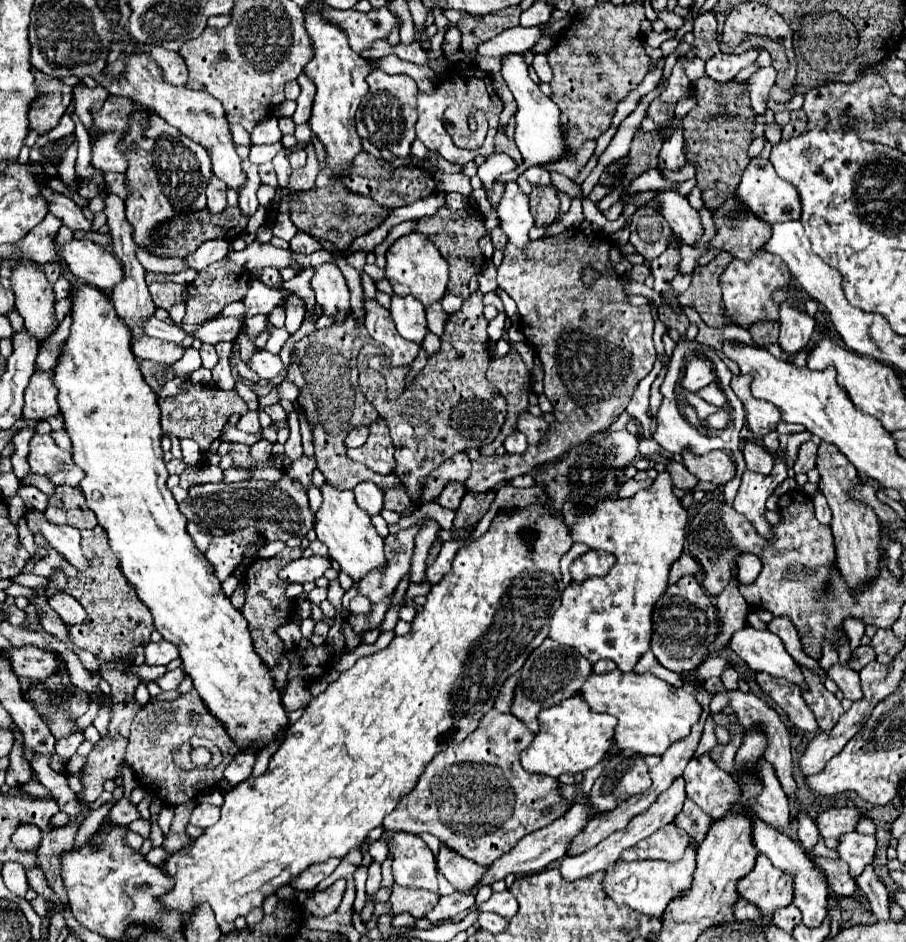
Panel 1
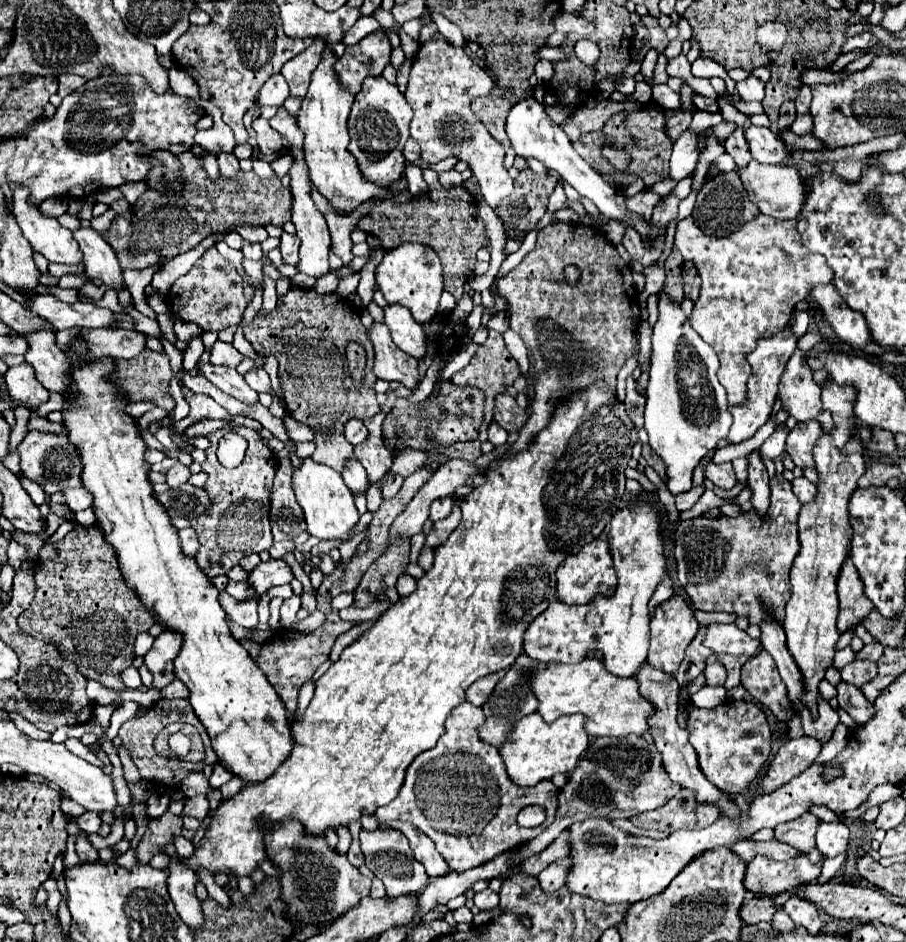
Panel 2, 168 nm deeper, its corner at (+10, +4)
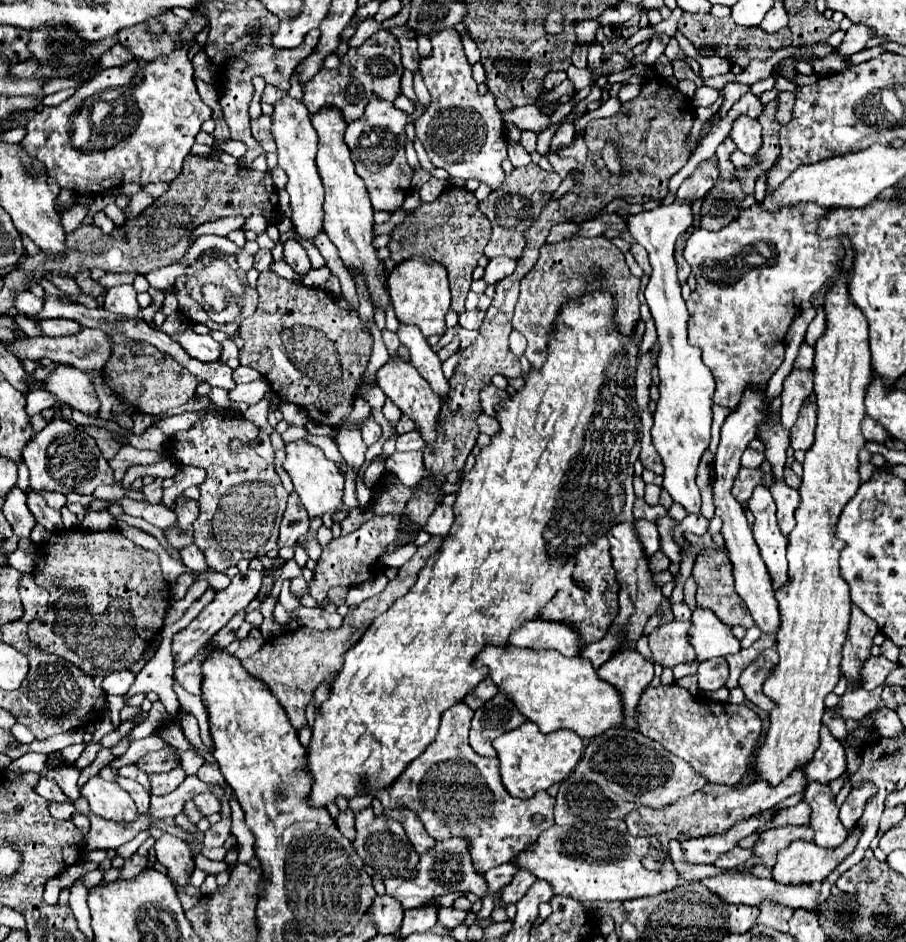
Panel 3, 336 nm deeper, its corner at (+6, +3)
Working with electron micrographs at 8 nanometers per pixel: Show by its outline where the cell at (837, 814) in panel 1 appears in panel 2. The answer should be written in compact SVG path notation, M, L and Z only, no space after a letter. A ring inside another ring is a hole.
M804 813L798 819L776 825L774 839L786 845L792 845L800 851L810 851L814 849L814 833L816 833L818 823L820 821L812 813Z

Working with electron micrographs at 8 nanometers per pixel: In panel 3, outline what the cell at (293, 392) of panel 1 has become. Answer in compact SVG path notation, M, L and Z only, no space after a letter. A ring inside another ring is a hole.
M240 366L240 368L234 370L234 380L236 380L236 384L246 384L246 382L262 380L262 378L264 378L264 376L262 376L260 372L256 372L256 370L248 368L248 366Z

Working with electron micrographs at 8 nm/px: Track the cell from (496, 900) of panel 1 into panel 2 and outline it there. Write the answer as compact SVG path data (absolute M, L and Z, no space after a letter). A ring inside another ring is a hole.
M484 889L484 891L476 893L476 907L478 907L480 911L490 911L490 909L498 907L498 901L500 901L498 895L492 893L490 889Z

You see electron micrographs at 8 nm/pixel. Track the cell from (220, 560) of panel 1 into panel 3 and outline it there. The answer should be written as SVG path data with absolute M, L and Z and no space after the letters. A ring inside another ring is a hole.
M232 410L208 412L194 428L188 432L178 432L170 438L172 444L178 442L174 458L178 458L180 464L200 466L208 474L200 484L200 514L192 528L194 544L206 556L208 570L214 572L226 572L242 558L252 560L274 550L278 526L288 500L288 492L284 490L274 466L260 458L254 448L242 448L236 454L230 452L228 442L232 438L240 438L242 442L252 442L258 438L256 424Z

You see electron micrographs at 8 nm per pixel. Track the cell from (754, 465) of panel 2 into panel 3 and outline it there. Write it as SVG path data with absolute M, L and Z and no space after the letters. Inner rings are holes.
M756 486L750 500L748 508L754 514L754 540L760 548L762 560L768 566L768 572L772 576L774 588L782 588L788 580L788 562L786 562L786 546L788 540L782 536L778 522L776 522L776 502L766 486Z

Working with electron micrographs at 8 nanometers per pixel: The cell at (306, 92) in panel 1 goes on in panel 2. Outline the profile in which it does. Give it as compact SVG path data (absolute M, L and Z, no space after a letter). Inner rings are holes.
M314 39L314 43L306 51L296 55L282 67L282 75L290 85L290 95L294 95L294 97L306 95L310 77L320 63L320 55L324 53L324 47L328 47L326 39Z

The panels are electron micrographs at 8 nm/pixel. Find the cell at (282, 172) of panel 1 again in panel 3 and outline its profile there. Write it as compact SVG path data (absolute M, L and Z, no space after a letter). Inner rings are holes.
M262 114L260 118L252 120L252 136L260 142L264 152L276 152L276 142L274 142L274 136L270 132L270 126L272 126L270 116Z

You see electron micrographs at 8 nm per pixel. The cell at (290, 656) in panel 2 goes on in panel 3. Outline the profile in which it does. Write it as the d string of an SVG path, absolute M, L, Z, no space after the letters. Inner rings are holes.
M432 536L424 546L420 546L418 552L414 554L414 558L400 568L396 580L388 582L384 592L380 592L378 596L364 600L356 610L350 610L344 616L344 622L340 628L328 628L322 632L312 630L312 628L288 630L288 632L268 638L264 642L264 646L254 656L242 660L242 666L248 668L248 672L252 672L252 676L266 682L268 688L276 694L278 702L284 706L284 710L290 718L290 724L296 730L300 730L306 724L304 710L306 710L306 704L308 704L312 692L316 690L316 686L322 680L326 680L332 672L338 672L342 668L342 662L344 662L342 654L362 638L362 634L368 630L368 626L374 622L374 618L384 614L400 596L404 596L412 588L412 584L418 578L418 572L426 566L426 560L442 546L442 542L444 542L442 536Z

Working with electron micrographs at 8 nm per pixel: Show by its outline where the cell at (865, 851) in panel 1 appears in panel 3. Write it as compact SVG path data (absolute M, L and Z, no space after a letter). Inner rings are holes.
M810 782L804 794L806 802L814 808L810 818L810 826L816 832L814 842L820 848L838 848L846 840L848 830L842 826L838 818L838 808L834 806L834 794L826 784L820 782Z

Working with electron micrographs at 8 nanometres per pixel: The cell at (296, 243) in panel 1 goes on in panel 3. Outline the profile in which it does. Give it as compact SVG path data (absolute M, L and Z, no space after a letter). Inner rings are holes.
M286 240L284 242L284 260L298 272L298 274L306 274L310 270L310 260L308 254L304 250L304 246L298 240Z

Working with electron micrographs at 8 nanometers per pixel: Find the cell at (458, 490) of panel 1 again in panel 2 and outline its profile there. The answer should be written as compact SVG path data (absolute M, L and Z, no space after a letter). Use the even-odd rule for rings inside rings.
M444 497L444 499L436 499L430 507L430 521L440 521L444 517L448 517L452 513L452 497Z

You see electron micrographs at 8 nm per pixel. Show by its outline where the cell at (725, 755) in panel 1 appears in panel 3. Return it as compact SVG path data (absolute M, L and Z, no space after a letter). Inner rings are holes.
M660 684L642 694L638 704L638 726L644 736L658 740L672 754L686 760L710 784L726 786L740 784L742 776L750 770L762 734L762 718L746 704L714 704L704 696L692 696L676 684Z

